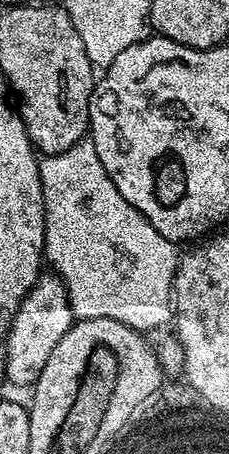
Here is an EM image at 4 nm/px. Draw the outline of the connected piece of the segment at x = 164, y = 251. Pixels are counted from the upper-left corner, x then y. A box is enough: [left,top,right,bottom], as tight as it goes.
[39,137,177,332]

